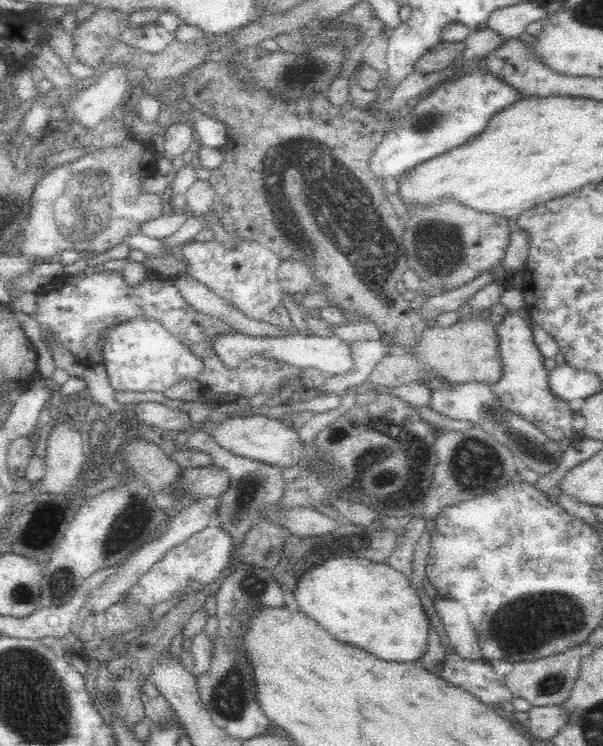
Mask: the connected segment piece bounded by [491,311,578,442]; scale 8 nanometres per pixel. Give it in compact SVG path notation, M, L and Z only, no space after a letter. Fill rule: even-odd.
M511 311L503 316L502 322L496 328L498 328L497 336L500 341L498 349L502 361L502 374L500 380L491 385L491 391L500 398L502 408L507 408L508 412L531 421L554 442L572 438L575 432L572 420L578 414L578 410L572 403L554 397L548 385L549 371L544 367L545 358L534 342L534 333L530 324L521 318L520 313Z

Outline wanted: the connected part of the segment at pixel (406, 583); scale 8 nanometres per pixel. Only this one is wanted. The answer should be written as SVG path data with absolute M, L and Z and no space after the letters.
M344 556L328 558L320 566L312 566L295 580L292 594L298 610L313 618L336 640L364 649L378 658L394 662L416 663L428 648L430 621L411 579L386 562L379 563L364 557Z

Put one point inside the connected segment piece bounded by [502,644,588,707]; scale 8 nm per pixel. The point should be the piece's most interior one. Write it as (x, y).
(545, 681)

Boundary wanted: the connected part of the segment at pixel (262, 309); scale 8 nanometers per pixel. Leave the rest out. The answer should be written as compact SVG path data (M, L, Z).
M240 239L240 242L236 242L235 248L228 248L215 240L207 242L194 241L193 243L182 245L182 254L184 255L184 261L188 261L186 276L206 284L226 304L231 303L238 311L242 311L242 313L254 320L268 321L269 312L281 303L283 290L277 279L277 268L280 266L281 261L274 252L253 240Z

